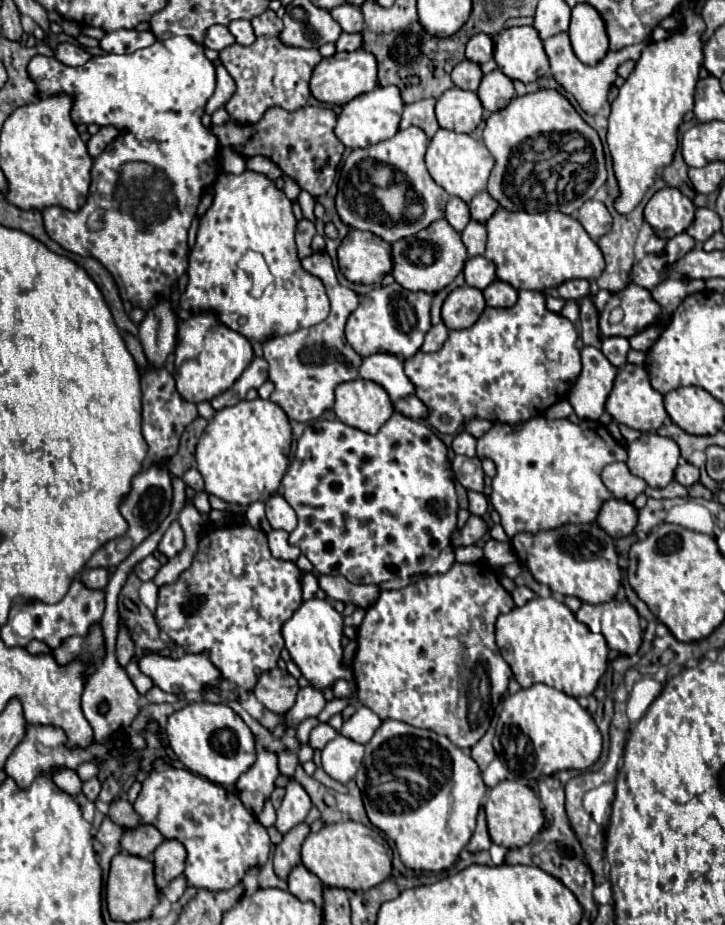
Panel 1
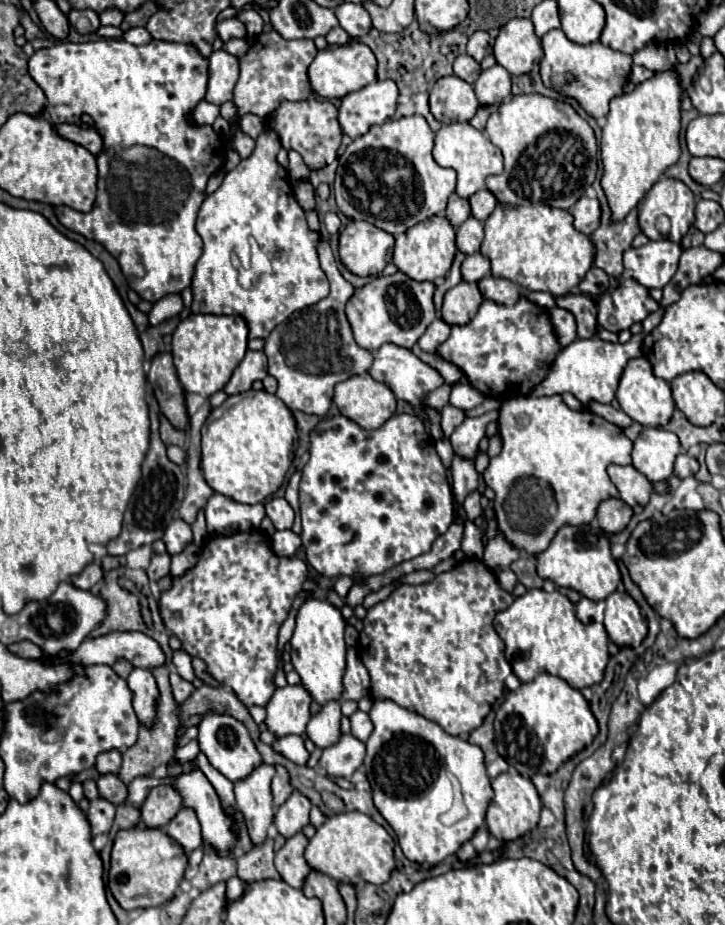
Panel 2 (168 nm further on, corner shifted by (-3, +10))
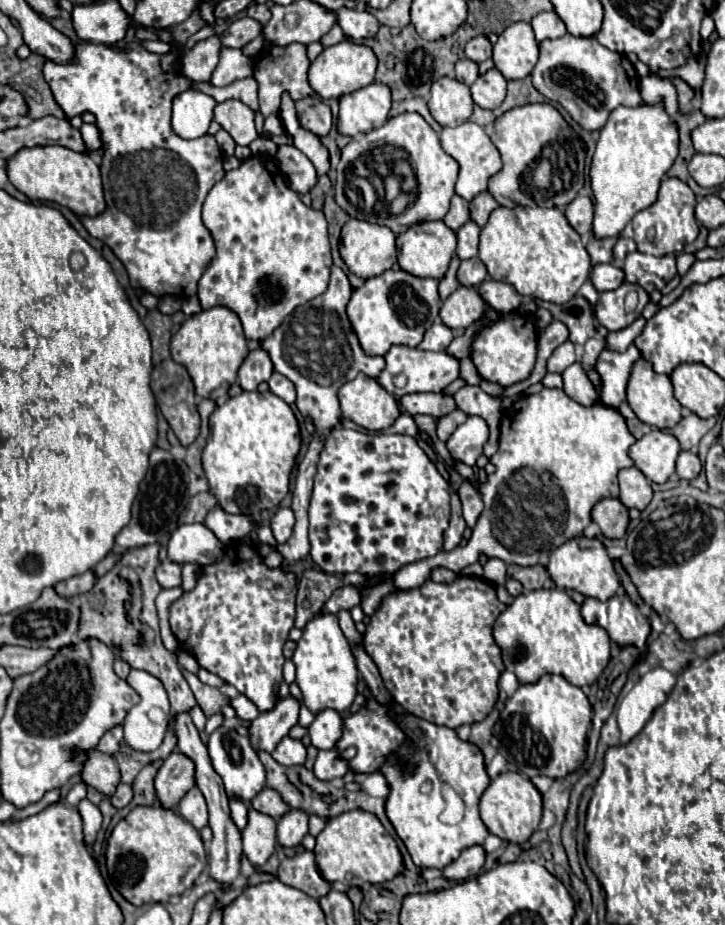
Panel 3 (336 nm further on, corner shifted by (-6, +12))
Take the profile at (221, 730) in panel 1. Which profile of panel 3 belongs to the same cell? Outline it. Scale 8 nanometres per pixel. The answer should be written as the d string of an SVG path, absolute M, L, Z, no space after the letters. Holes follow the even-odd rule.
M220 726L208 738L208 756L212 760L212 768L218 772L218 776L224 782L228 798L250 802L266 786L264 766L258 760L258 754L246 736L240 736L238 732Z

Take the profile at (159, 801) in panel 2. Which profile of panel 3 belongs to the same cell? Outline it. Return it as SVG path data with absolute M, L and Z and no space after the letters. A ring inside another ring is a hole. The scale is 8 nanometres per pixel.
M174 750L156 774L156 794L164 808L174 808L194 786L194 760Z

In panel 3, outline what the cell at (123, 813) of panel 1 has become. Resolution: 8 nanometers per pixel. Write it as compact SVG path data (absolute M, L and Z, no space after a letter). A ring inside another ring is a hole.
M92 748L90 752L84 752L86 760L82 764L82 780L102 792L104 796L112 796L116 792L116 786L120 784L120 770L114 762L114 756L106 756L104 752L98 752Z

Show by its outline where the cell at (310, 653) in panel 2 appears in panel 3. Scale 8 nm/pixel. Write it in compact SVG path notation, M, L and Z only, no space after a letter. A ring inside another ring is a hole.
M318 614L306 624L292 660L296 664L296 684L302 692L302 704L308 706L312 714L318 714L326 708L346 712L352 706L356 696L358 668L352 648L342 634L334 614Z

